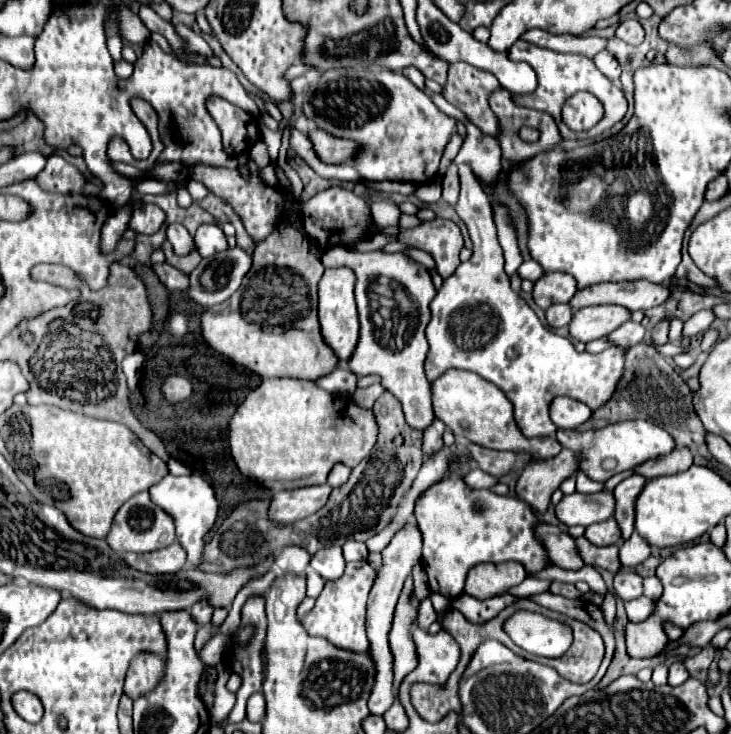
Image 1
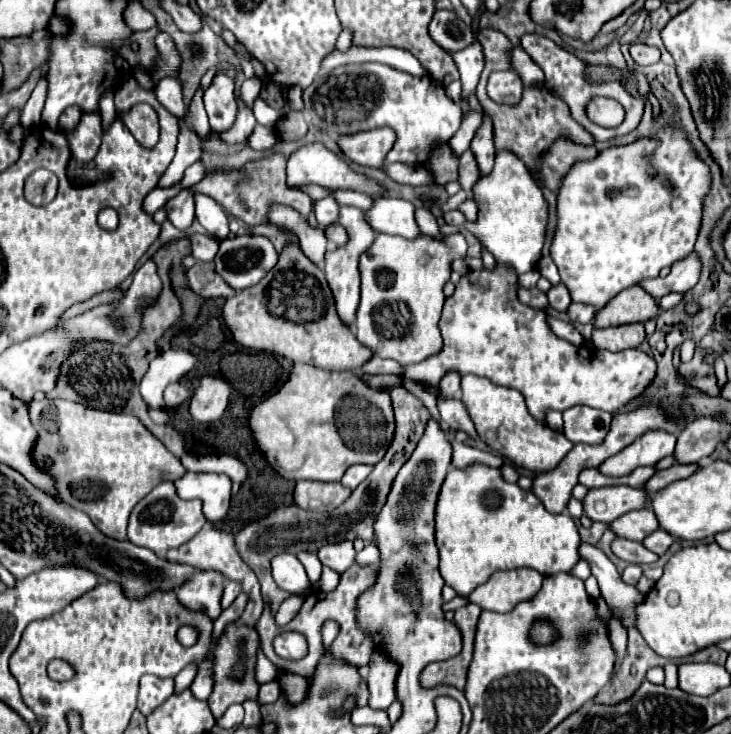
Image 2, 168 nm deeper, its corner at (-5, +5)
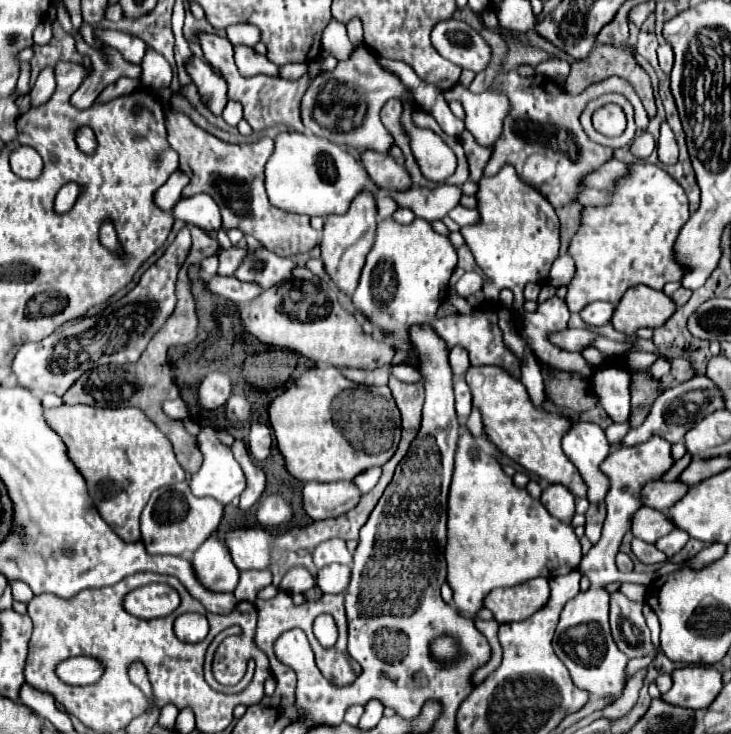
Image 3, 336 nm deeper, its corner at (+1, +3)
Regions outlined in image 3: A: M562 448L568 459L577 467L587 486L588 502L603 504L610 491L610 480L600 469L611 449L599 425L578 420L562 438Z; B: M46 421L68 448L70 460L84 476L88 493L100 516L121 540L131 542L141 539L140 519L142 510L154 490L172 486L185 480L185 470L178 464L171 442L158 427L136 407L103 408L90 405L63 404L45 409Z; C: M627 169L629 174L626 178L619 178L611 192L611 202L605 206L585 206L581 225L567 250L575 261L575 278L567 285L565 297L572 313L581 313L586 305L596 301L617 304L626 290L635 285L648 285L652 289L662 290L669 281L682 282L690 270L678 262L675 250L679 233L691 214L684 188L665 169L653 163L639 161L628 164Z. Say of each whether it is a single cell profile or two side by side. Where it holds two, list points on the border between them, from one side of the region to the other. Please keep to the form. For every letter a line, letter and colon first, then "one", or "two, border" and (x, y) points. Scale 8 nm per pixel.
A: one
B: one
C: one

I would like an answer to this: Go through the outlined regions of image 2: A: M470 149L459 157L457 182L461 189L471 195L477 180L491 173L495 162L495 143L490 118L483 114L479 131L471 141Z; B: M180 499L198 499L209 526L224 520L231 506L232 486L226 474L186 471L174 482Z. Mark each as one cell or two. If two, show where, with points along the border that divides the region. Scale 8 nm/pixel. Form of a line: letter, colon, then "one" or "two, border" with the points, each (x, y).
A: two, border (469, 149), (474, 155), (479, 177)
B: one

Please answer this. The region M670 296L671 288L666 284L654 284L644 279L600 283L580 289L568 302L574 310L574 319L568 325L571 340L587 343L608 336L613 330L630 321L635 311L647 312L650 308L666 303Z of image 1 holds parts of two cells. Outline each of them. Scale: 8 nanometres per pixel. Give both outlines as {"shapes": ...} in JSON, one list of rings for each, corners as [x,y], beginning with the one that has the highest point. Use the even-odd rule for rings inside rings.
{"shapes":[[[[639,279],[594,284],[576,291],[568,303],[574,311],[586,306],[616,304],[634,313],[638,310],[647,312],[650,308],[658,307],[666,303],[670,296],[671,288],[666,284],[654,284],[649,280]]],[[[616,304],[586,306],[574,311],[574,319],[568,325],[571,340],[587,343],[603,338],[630,321],[631,316],[631,311]]]]}

